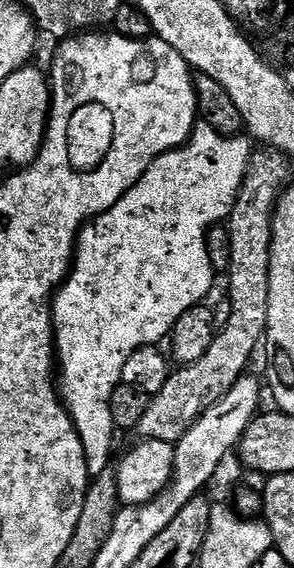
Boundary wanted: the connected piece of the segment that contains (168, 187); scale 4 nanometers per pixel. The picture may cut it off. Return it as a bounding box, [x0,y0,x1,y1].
[52,123,254,478]

